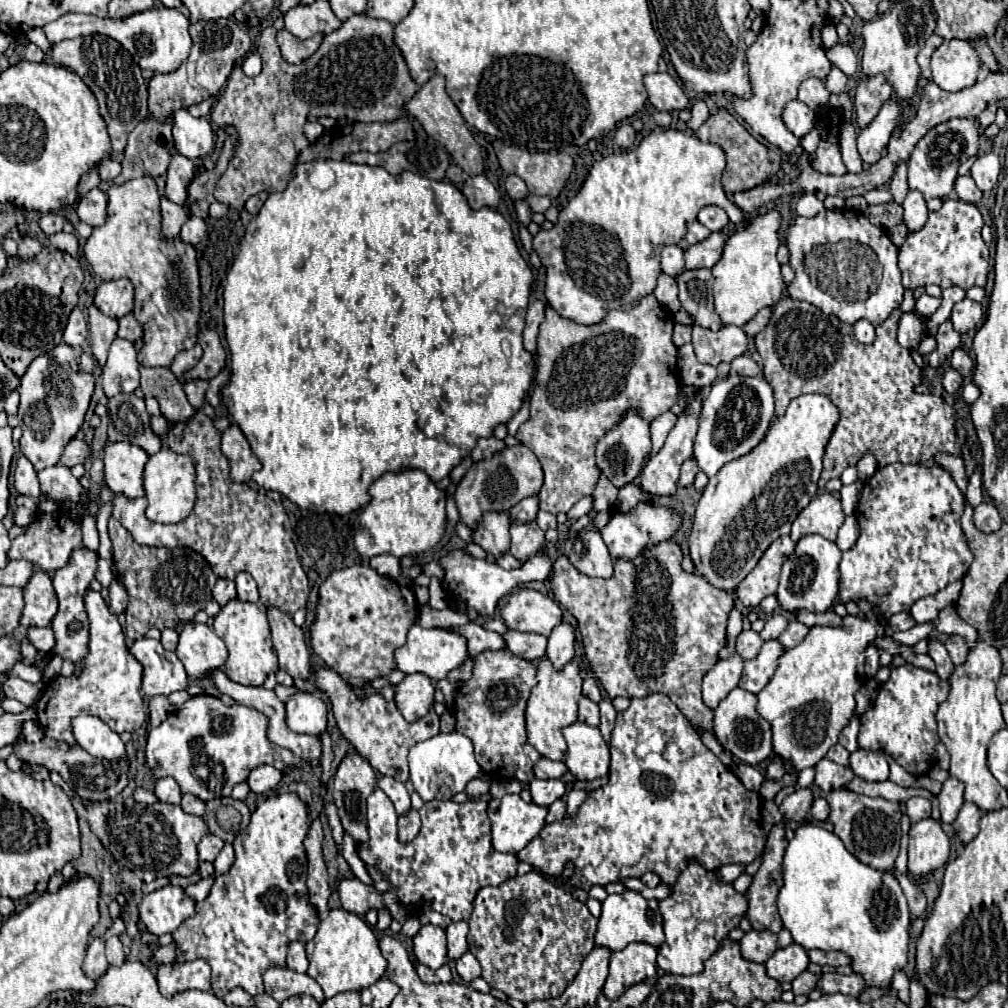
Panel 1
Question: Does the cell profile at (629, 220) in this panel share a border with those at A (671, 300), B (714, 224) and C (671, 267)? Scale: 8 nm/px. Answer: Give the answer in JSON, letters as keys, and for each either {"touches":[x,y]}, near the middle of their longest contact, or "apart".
{"A":{"touches":[657,282]},"B":{"touches":[716,206]},"C":{"touches":[660,255]}}

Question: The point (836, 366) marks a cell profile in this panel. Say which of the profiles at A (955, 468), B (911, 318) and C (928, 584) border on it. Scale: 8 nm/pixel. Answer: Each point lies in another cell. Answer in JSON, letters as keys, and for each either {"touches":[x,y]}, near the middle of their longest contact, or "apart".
{"A":{"touches":[947,453]},"B":{"touches":[896,335]},"C":{"touches":[905,463]}}

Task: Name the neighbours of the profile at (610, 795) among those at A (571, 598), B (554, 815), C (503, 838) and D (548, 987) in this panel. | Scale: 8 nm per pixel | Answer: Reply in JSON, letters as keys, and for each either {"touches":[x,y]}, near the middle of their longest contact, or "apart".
{"A":{"touches":[672,702]},"B":{"touches":[556,821]},"C":{"touches":[531,840]},"D":{"touches":[552,878]}}

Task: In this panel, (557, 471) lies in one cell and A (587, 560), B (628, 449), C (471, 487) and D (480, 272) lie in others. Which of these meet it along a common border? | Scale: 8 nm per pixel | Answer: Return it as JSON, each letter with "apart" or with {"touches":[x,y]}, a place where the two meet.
{"A":"apart","B":{"touches":[613,428]},"C":{"touches":[540,464]},"D":{"touches":[533,375]}}

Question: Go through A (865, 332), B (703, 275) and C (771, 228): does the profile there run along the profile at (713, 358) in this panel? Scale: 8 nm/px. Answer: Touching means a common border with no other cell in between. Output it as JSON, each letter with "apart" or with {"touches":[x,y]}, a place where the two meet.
{"A":"apart","B":{"touches":[706,327]},"C":{"touches":[733,324]}}

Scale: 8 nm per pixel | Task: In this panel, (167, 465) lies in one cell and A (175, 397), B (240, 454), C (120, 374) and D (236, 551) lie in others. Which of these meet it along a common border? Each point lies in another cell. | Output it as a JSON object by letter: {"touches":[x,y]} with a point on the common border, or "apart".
{"A":"apart","B":"apart","C":"apart","D":{"touches":[195,490]}}

